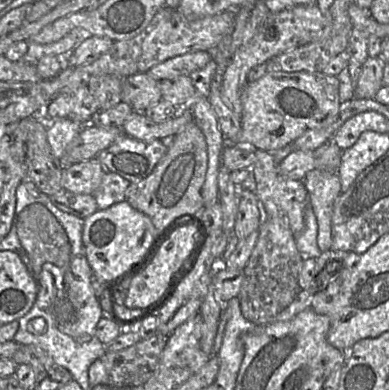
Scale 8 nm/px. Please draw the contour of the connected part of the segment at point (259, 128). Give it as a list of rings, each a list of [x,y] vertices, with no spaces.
[[[284,72],[266,73],[260,79],[248,82],[242,93],[241,130],[237,142],[254,145],[257,149],[273,152],[292,142],[305,131],[331,123],[339,110],[339,80],[337,76],[323,72]]]

